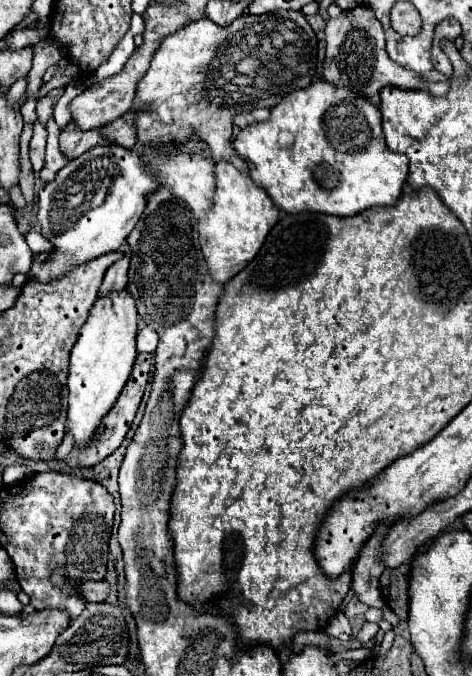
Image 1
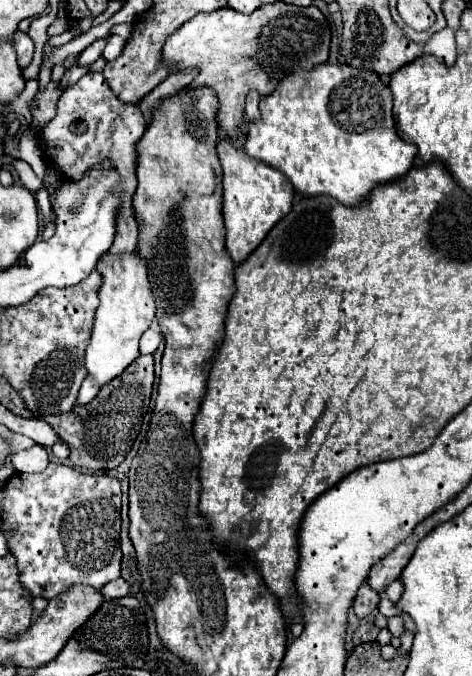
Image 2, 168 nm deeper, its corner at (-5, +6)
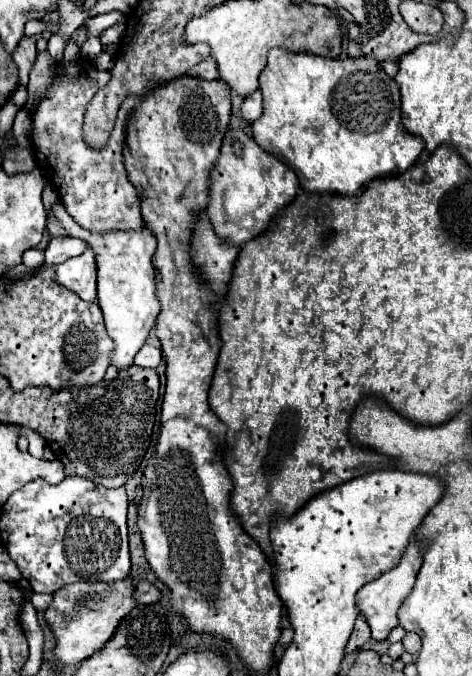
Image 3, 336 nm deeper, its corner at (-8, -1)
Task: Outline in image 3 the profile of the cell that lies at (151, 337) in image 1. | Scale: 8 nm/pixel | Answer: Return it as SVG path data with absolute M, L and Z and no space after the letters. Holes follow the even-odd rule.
M144 344L140 348L140 352L136 354L136 358L134 358L134 364L136 366L142 366L142 368L158 368L160 362L162 362L160 348L154 348L150 344Z

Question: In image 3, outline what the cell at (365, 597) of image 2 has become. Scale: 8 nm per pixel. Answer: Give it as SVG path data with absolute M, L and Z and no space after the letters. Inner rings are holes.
M358 616L358 618L356 618L356 626L354 626L354 630L352 630L352 636L350 636L348 644L346 644L346 654L358 652L368 640L370 640L370 628L368 628L366 620L364 620L362 616Z

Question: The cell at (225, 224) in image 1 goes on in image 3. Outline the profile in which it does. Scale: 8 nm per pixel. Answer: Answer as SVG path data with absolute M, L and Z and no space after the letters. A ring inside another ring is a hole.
M244 130L226 132L220 156L210 170L210 200L206 206L218 236L234 246L242 246L252 240L252 236L260 236L272 216L294 200L296 192L298 178L288 164L280 162L276 156L268 156Z

